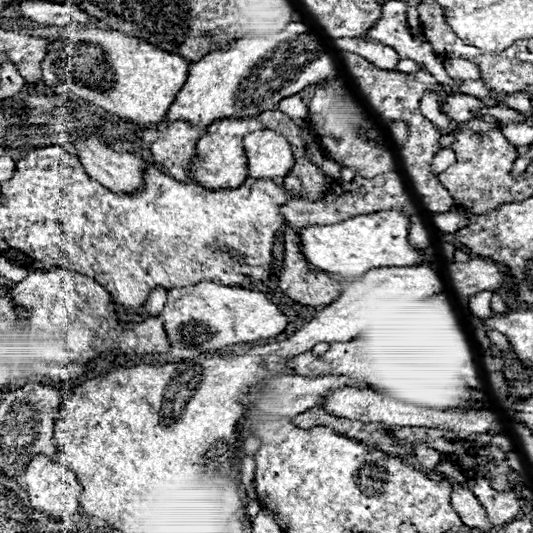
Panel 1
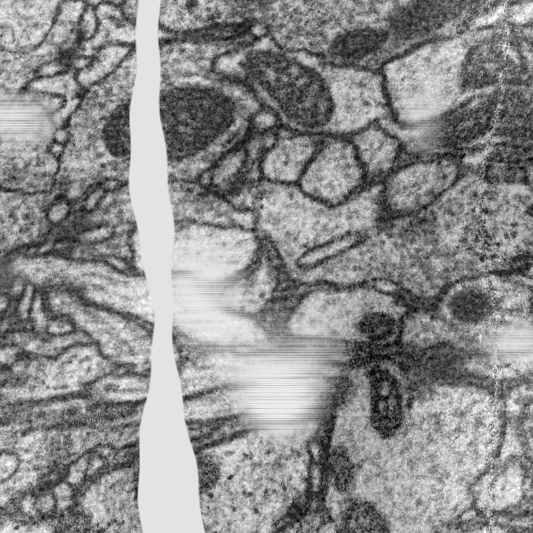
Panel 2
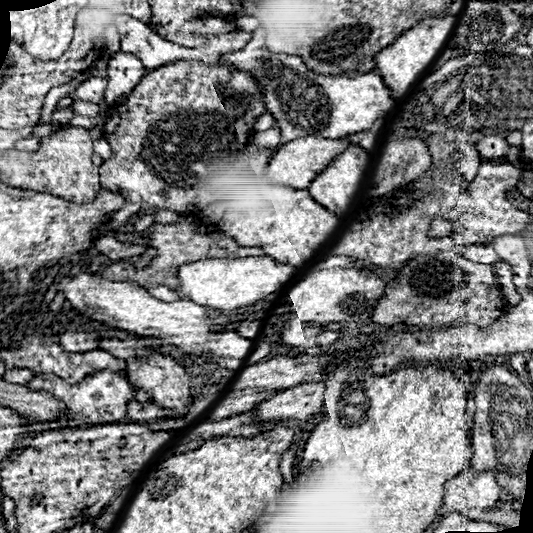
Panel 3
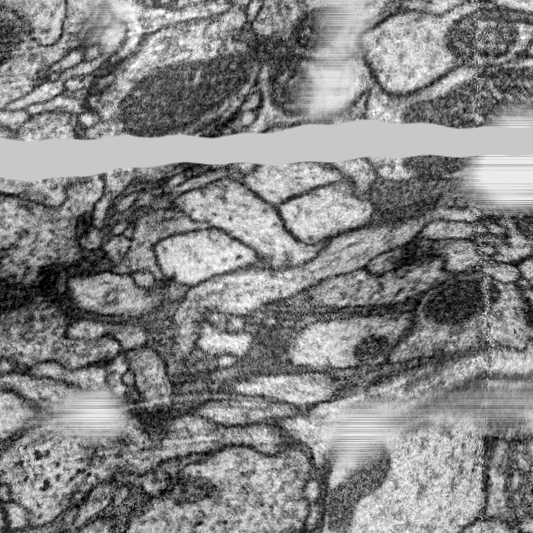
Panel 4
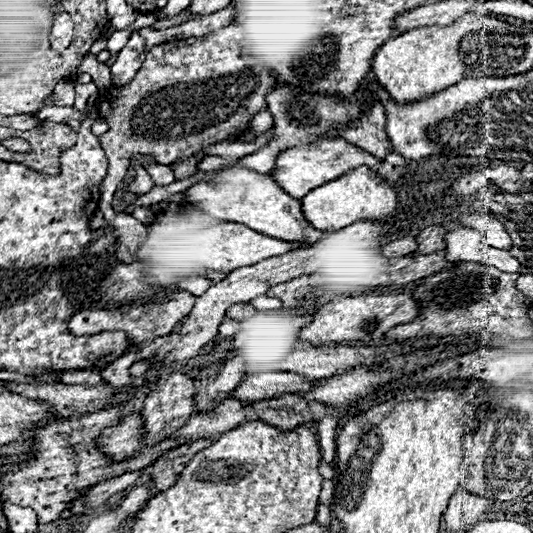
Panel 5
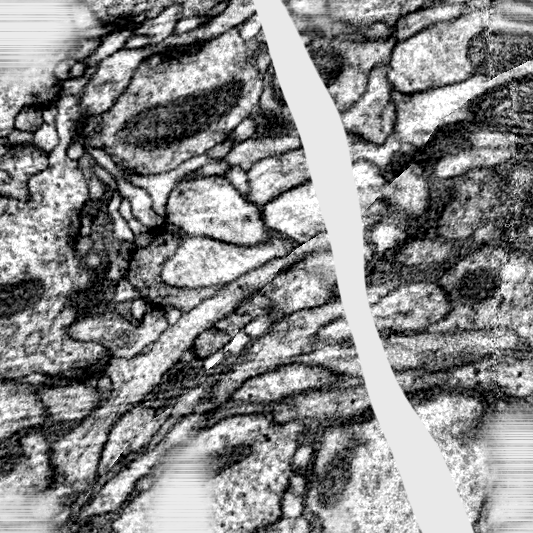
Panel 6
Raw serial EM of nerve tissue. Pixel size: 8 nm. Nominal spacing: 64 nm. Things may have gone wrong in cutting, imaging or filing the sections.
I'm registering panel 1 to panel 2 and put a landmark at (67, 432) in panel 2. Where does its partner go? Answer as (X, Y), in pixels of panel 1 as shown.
(459, 431)

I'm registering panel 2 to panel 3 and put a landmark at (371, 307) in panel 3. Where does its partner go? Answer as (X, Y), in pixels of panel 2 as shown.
(405, 332)

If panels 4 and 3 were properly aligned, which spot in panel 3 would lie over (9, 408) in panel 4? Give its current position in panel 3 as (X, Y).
(11, 422)

